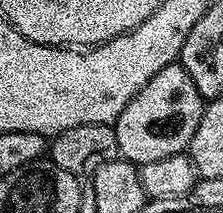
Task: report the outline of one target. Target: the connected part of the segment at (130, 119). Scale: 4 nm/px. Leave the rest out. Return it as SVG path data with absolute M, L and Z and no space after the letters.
M176 63L161 67L161 71L157 71L157 75L153 75L153 79L149 79L149 83L145 83L145 87L141 87L141 91L133 95L133 99L129 99L125 111L121 111L119 118L113 122L120 158L138 167L145 163L157 163L157 159L169 159L169 155L184 152L190 146L201 123L204 108L205 98L199 94L197 85L193 83L193 79L189 79L189 71L185 71L183 65Z

